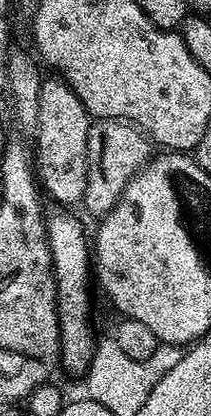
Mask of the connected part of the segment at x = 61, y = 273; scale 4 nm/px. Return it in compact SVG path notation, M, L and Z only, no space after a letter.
M54 210L46 216L46 233L48 246L52 254L54 281L56 282L56 298L58 299L58 329L60 330L61 371L71 372L78 378L85 377L88 366L92 362L96 335L90 325L90 278L92 282L92 244L88 232L73 216L70 210Z

